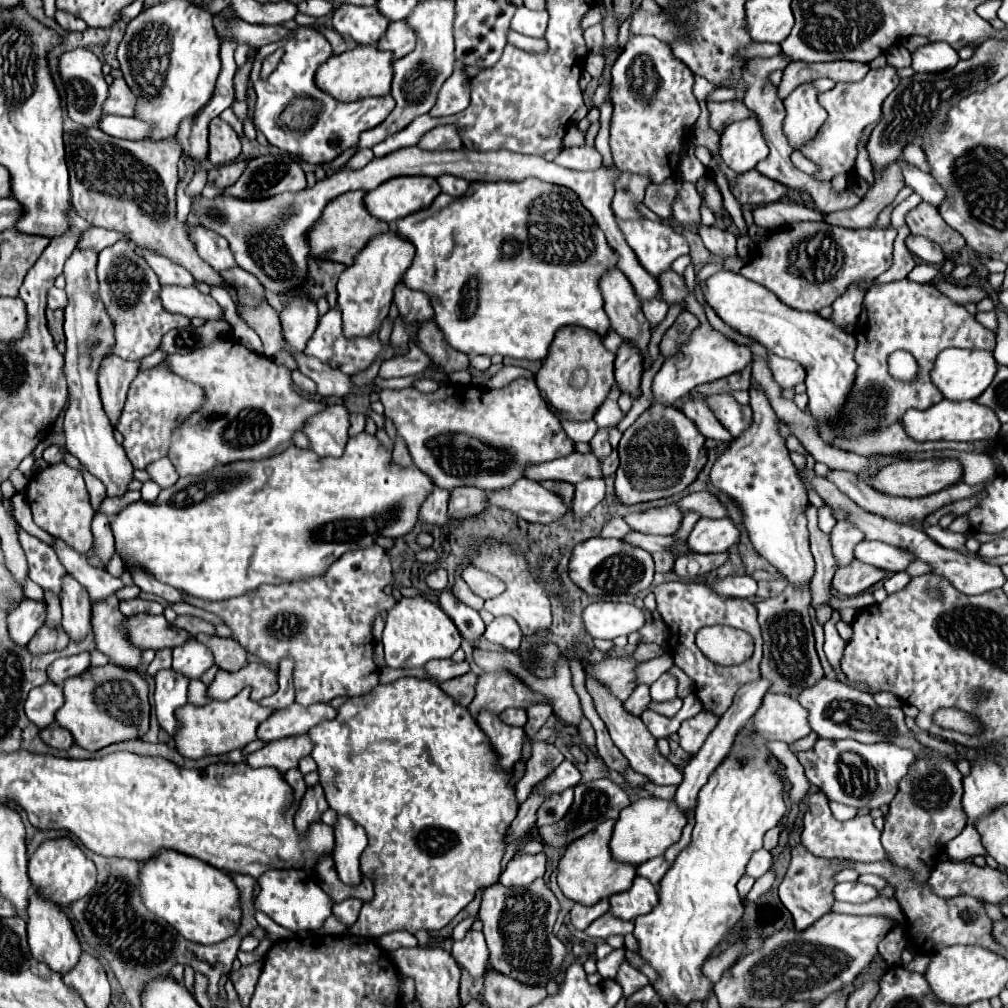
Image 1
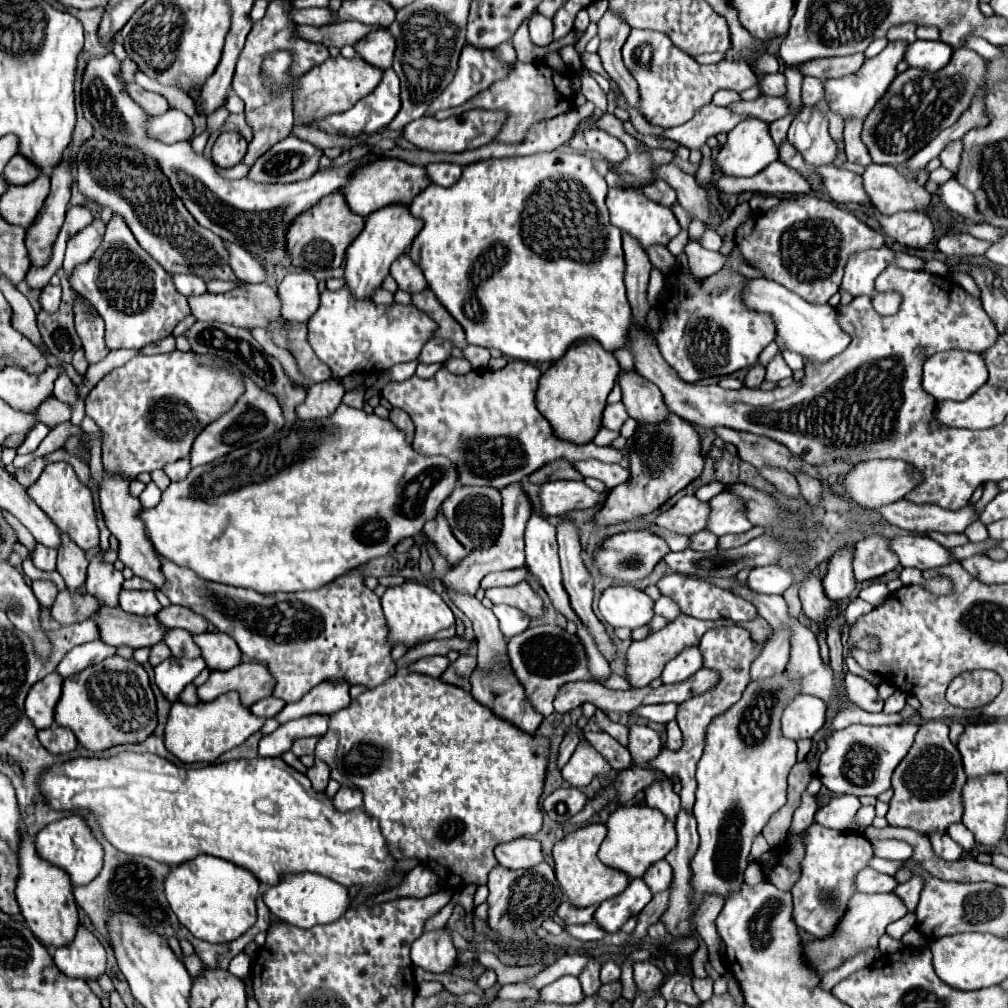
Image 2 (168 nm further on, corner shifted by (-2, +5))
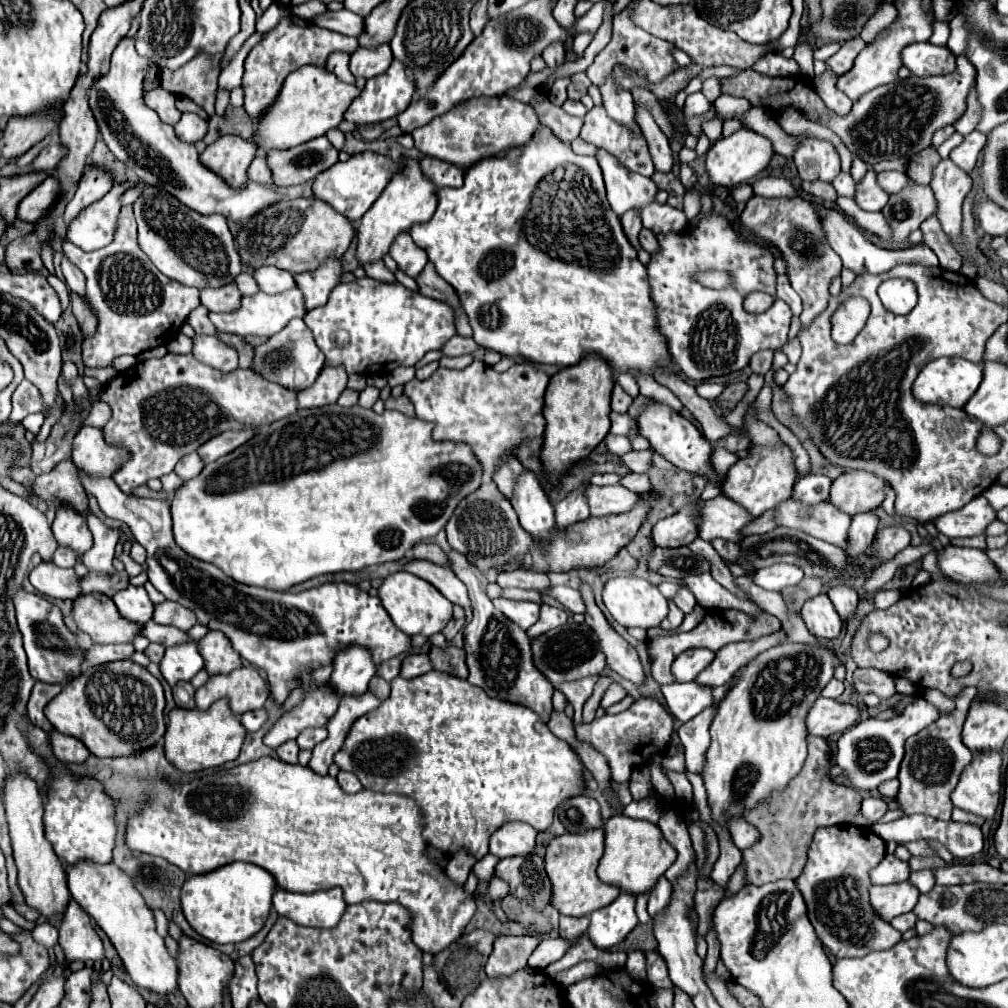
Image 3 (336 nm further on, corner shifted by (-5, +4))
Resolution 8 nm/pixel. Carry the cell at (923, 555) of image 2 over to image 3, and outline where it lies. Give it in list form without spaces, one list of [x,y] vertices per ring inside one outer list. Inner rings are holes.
[[[946,546],[944,552],[938,552],[938,566],[946,576],[962,584],[1004,582],[1002,574],[984,550]]]

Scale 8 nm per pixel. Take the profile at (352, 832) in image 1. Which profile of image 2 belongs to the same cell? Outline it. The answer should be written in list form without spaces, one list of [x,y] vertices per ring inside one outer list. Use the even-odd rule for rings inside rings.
[[[341,787],[337,791],[337,795],[333,797],[333,805],[339,813],[347,813],[347,811],[353,811],[353,809],[359,809],[363,807],[363,795],[357,791],[357,789],[351,789],[351,787]]]

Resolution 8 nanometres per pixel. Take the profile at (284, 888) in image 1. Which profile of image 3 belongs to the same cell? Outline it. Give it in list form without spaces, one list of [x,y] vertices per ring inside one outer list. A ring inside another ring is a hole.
[[[340,888],[320,890],[314,894],[296,894],[286,890],[276,890],[274,910],[296,922],[298,926],[310,928],[332,928],[338,924],[346,910]]]

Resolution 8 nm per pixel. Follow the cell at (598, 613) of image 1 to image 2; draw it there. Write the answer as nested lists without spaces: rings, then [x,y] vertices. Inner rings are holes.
[[[613,585],[603,591],[599,611],[611,627],[637,629],[653,619],[653,599],[631,585]]]

